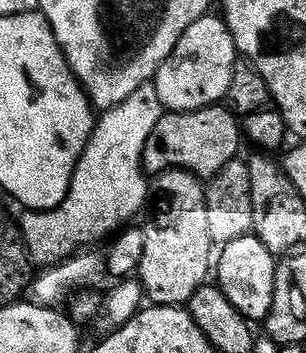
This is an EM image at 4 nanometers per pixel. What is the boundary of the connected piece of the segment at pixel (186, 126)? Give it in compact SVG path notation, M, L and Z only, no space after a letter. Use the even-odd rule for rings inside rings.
M229 106L201 107L195 111L166 111L152 125L148 141L142 150L142 169L146 173L161 173L172 167L191 171L199 177L217 173L229 159L239 154L240 119Z

